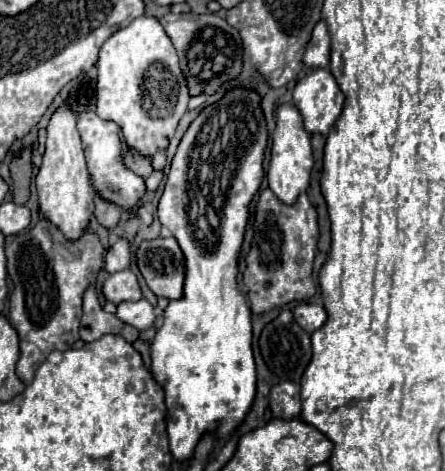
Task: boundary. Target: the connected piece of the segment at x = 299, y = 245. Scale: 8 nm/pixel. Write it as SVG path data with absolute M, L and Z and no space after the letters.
M270 188L262 190L256 202L252 228L254 238L250 252L246 254L246 270L242 274L242 282L244 286L248 286L252 312L260 314L288 302L312 298L316 292L312 280L312 262L318 242L318 222L308 194L300 194L294 204L284 204L274 196Z

